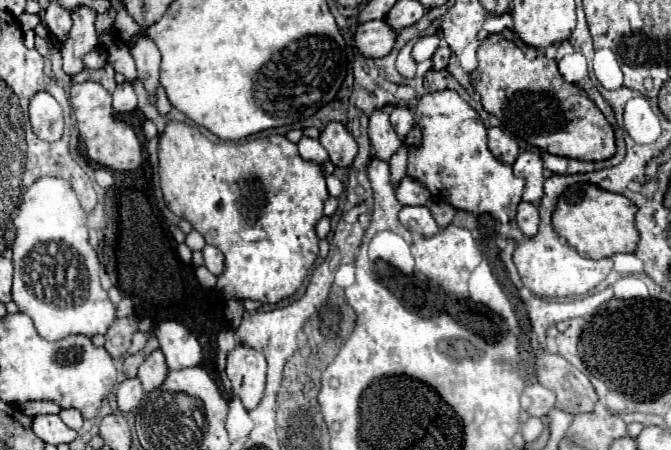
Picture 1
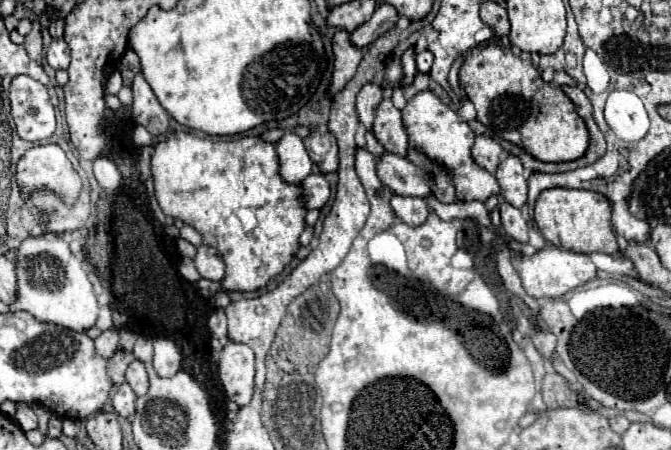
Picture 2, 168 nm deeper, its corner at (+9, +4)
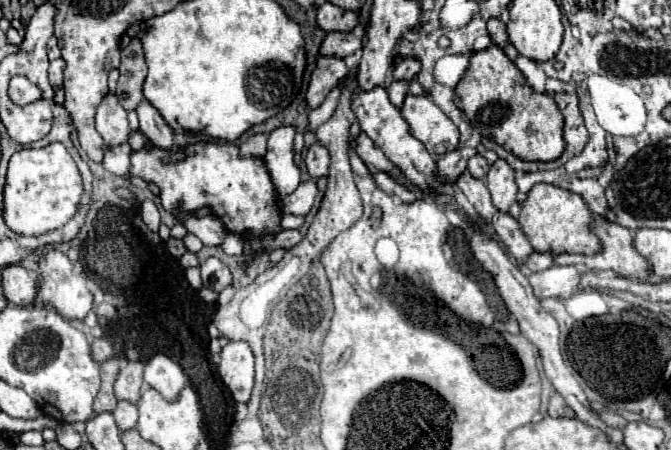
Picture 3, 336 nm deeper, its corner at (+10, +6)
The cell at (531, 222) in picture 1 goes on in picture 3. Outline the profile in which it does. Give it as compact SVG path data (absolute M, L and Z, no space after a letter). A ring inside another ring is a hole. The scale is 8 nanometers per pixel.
M498 212L490 226L494 228L500 242L508 248L508 252L516 258L518 264L522 264L528 258L528 254L534 252L534 248L530 246L526 234L522 232L518 220L512 218L508 212Z

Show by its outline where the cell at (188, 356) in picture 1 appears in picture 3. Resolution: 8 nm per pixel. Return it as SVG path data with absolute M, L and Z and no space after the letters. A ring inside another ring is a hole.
M156 354L148 360L144 370L144 380L154 386L164 398L176 398L178 390L188 384L188 378L178 362L166 354Z

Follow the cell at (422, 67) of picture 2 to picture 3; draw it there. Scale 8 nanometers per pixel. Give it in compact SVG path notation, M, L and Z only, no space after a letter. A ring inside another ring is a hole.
M406 56L402 62L398 62L394 66L394 78L396 80L408 80L410 82L420 72L420 68L422 68L422 64L420 64L418 58Z

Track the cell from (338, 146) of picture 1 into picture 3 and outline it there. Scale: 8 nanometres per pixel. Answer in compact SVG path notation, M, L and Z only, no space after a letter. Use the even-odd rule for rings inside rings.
M314 142L306 154L306 166L308 166L308 174L312 178L326 176L328 166L330 166L330 154L328 154L326 146L322 146L320 142Z

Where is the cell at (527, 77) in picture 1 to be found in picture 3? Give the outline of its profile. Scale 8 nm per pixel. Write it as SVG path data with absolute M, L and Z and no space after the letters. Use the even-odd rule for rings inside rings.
M496 44L472 54L468 70L456 86L454 102L458 102L458 108L466 112L482 136L492 138L522 160L550 162L566 150L564 116L554 98L546 92L534 92L524 74Z

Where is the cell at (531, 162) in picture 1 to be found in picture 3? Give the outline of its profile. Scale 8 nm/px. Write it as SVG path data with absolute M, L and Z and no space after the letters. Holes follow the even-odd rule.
M498 158L492 166L490 172L486 176L486 186L492 194L492 202L498 210L506 210L516 202L516 194L518 194L518 186L514 182L514 170L510 168L510 164L502 158Z

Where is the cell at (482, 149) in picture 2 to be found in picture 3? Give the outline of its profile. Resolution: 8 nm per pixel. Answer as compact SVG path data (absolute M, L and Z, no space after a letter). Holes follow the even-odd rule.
M474 154L470 160L468 160L468 172L474 176L474 178L480 178L480 180L484 180L486 178L486 174L488 174L488 162L486 162L486 158L482 156L482 154Z

